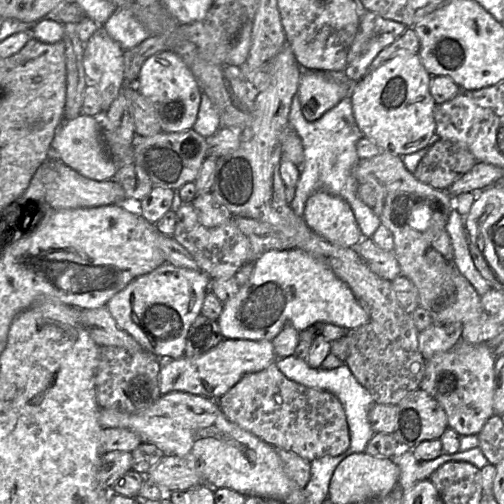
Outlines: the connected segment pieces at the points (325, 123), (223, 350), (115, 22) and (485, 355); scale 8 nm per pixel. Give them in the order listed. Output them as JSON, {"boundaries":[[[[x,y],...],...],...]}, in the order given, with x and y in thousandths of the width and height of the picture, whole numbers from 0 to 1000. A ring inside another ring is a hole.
{"boundaries":[[[[589,185],[581,190],[573,228],[573,248],[597,276],[603,296],[603,319],[587,367],[581,397],[573,403],[577,415],[593,429],[601,429],[609,395],[629,379],[645,379],[685,397],[696,411],[720,472],[736,474],[756,446],[752,431],[710,387],[710,361],[700,345],[702,331],[712,321],[706,288],[720,272],[702,226],[696,192],[685,192],[667,210],[645,222],[627,240],[609,240],[597,220]]],[[[442,673],[411,698],[385,706],[321,714],[315,736],[317,780],[365,776],[433,794],[484,744],[512,738],[546,720],[550,708],[538,675]]],[[[230,18],[202,52],[246,101],[268,93],[300,71],[284,48],[248,18]]],[[[917,675],[895,694],[843,716],[843,740],[829,772],[847,778],[879,808],[889,833],[889,849],[915,865],[948,863],[962,839],[980,823],[982,716],[980,698],[962,681],[935,683]]]]}

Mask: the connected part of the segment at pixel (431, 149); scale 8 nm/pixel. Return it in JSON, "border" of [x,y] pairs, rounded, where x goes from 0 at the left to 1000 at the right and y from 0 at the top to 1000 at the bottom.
{"border":[[[871,276],[847,294],[819,345],[857,373],[885,379],[946,323],[950,319],[921,288]]]}

